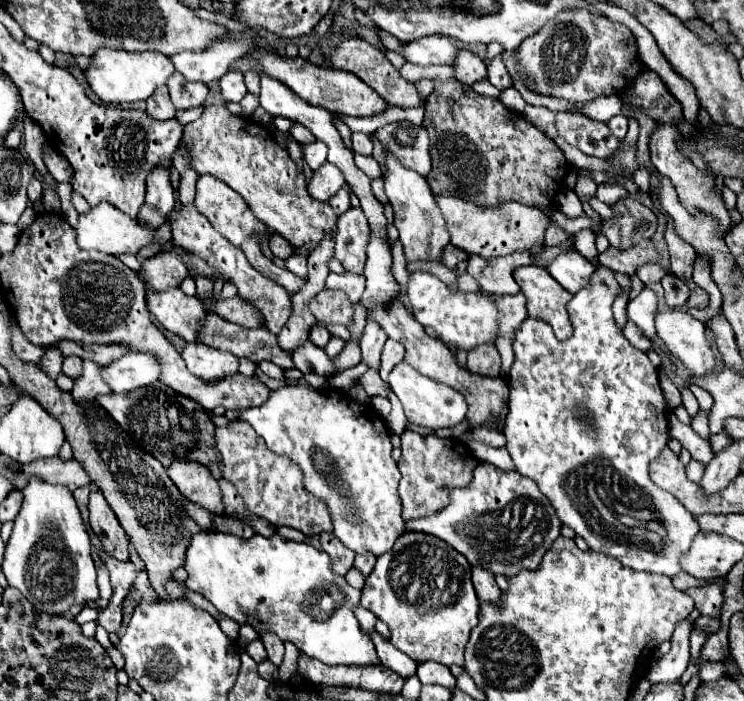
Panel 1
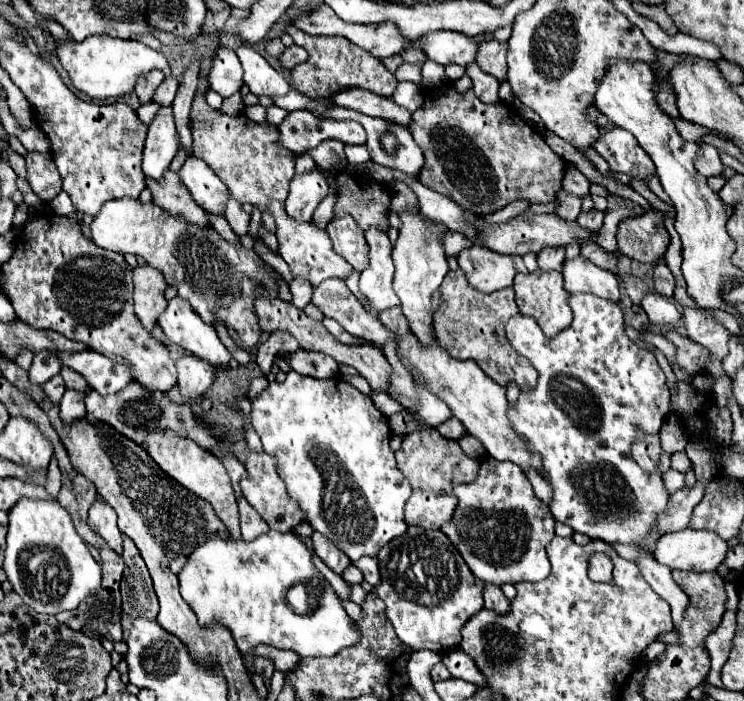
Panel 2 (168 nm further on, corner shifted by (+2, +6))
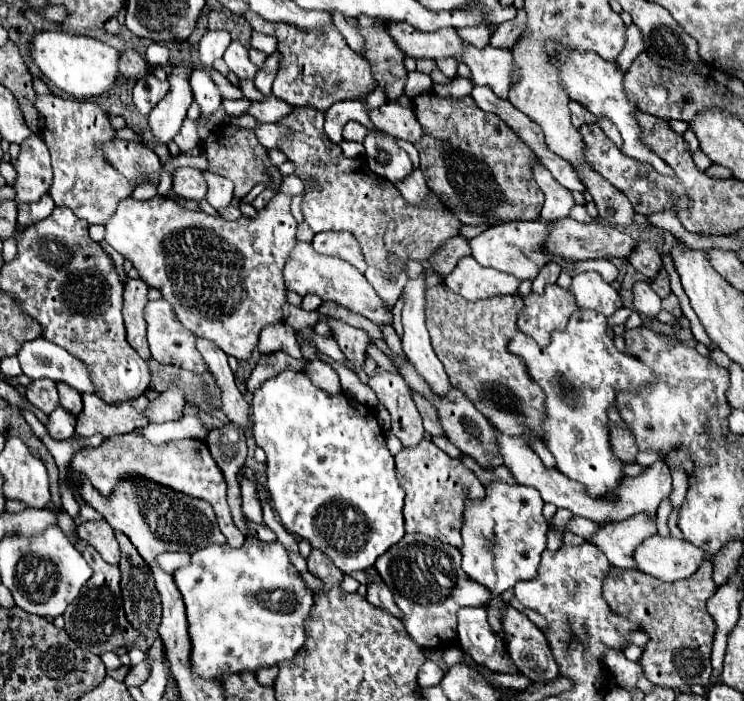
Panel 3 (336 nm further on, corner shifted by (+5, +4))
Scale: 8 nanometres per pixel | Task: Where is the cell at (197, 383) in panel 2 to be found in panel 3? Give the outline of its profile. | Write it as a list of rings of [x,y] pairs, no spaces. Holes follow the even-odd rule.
[[[167,389],[157,399],[149,401],[143,415],[149,423],[165,423],[165,421],[179,421],[183,417],[185,393],[181,389]]]

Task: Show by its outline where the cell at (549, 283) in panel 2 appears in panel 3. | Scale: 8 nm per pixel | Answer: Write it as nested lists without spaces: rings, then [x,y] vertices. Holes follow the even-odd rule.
[[[559,285],[547,287],[545,295],[529,293],[523,297],[523,311],[519,313],[519,329],[537,341],[539,347],[547,347],[553,331],[563,331],[569,317],[579,309],[573,295]]]

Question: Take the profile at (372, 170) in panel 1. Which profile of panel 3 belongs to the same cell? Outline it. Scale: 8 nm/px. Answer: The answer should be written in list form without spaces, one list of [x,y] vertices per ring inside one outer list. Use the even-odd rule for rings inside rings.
[[[341,141],[341,143],[339,143],[339,147],[343,149],[343,153],[345,153],[347,157],[363,157],[363,155],[365,155],[363,145],[353,143],[353,141]]]

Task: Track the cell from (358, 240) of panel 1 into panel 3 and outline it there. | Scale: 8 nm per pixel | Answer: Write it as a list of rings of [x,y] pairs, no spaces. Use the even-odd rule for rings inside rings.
[[[327,231],[327,233],[317,233],[311,241],[313,249],[321,255],[333,255],[339,257],[347,263],[351,263],[353,267],[357,267],[361,273],[365,273],[367,263],[363,259],[361,247],[355,241],[355,237],[351,237],[349,233],[339,233],[339,231]]]

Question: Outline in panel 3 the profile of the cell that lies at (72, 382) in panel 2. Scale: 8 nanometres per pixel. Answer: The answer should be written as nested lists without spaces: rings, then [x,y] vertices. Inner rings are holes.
[[[57,383],[57,389],[59,389],[59,399],[61,399],[61,407],[71,413],[71,415],[79,415],[81,409],[83,409],[83,403],[81,403],[81,393],[75,391],[73,387],[67,387],[67,383]]]

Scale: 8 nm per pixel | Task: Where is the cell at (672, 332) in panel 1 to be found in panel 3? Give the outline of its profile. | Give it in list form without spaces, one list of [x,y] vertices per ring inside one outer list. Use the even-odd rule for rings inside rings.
[[[637,281],[633,285],[633,305],[635,311],[647,317],[655,317],[661,311],[661,297],[651,289],[647,281]]]

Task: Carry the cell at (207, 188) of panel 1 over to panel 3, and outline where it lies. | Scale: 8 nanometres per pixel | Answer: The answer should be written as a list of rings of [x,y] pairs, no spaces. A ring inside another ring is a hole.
[[[179,167],[173,171],[173,191],[185,199],[201,201],[205,199],[207,185],[199,169],[191,167]]]

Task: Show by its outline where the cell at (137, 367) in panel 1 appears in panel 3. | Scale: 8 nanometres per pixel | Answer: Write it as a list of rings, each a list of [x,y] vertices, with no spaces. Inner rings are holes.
[[[33,339],[21,345],[17,353],[21,371],[29,379],[43,379],[49,377],[53,381],[63,381],[75,387],[79,393],[91,393],[93,385],[87,375],[87,367],[79,363],[71,353],[63,351],[63,347],[47,341],[47,339]]]

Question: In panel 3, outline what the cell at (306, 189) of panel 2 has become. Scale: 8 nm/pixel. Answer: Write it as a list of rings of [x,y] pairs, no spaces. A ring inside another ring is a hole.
[[[275,193],[275,197],[257,211],[255,217],[227,221],[223,217],[207,215],[205,211],[189,211],[167,197],[153,197],[149,201],[137,201],[127,197],[119,203],[115,215],[105,225],[105,241],[133,263],[139,277],[161,291],[163,299],[169,301],[177,319],[195,335],[213,341],[227,355],[245,361],[251,357],[259,343],[259,333],[267,325],[283,321],[285,285],[283,267],[295,247],[297,221],[289,211],[291,197]]]

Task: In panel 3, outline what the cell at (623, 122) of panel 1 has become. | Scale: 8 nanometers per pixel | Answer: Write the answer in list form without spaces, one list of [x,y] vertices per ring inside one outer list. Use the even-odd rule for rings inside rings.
[[[571,101],[571,103],[569,103],[569,109],[571,109],[571,123],[573,123],[575,127],[581,127],[583,123],[595,123],[595,121],[597,121],[597,117],[595,117],[593,113],[589,113],[581,103]]]

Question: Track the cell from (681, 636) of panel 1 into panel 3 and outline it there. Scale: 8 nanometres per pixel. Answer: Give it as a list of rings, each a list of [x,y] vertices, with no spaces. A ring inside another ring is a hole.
[[[635,515],[621,523],[607,523],[599,527],[589,541],[603,551],[611,565],[621,569],[635,569],[635,559],[631,559],[631,551],[635,551],[635,547],[643,539],[655,533],[655,519],[649,519],[647,515]]]

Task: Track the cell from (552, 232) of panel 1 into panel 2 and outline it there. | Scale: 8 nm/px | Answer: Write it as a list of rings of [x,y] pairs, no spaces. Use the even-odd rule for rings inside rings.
[[[546,247],[538,253],[538,267],[542,271],[562,271],[564,257],[566,257],[564,247]]]

